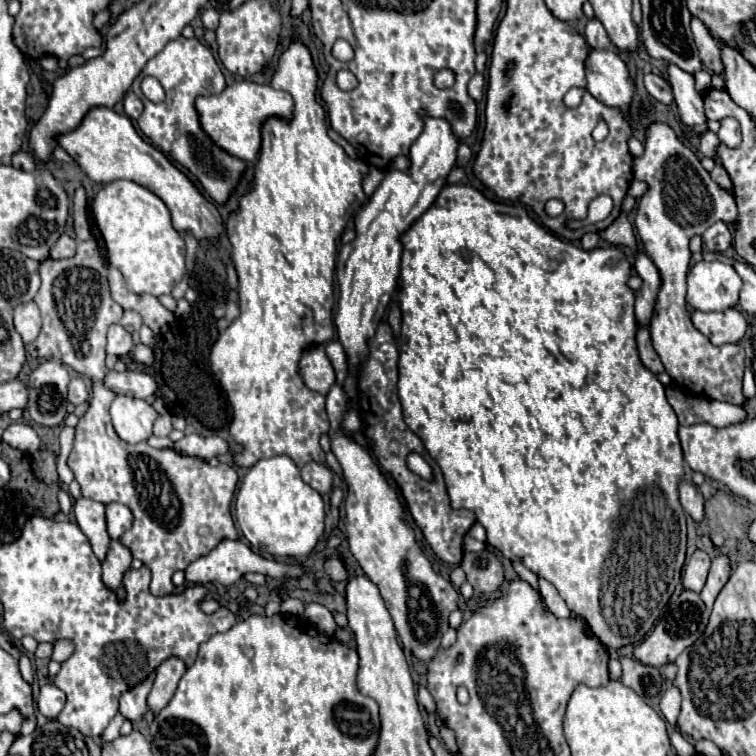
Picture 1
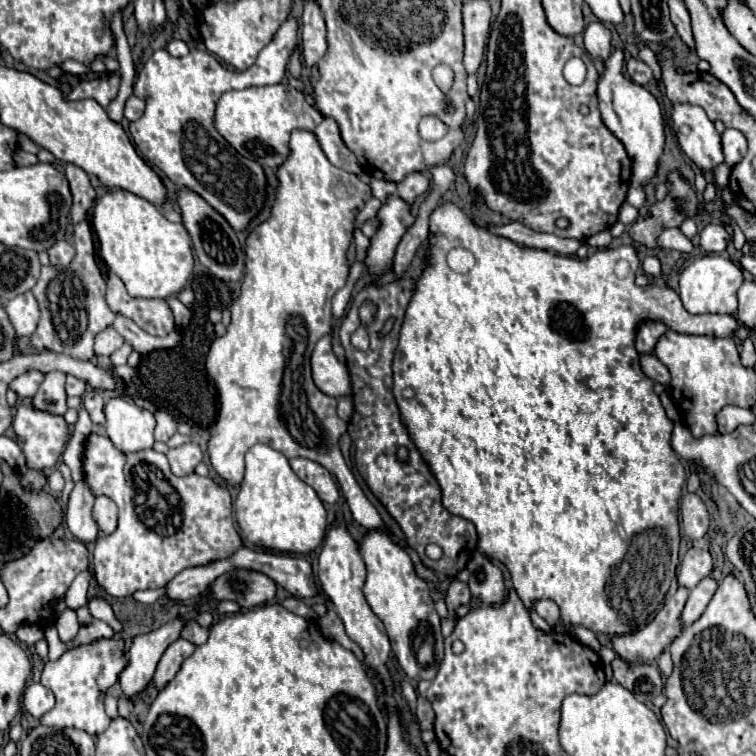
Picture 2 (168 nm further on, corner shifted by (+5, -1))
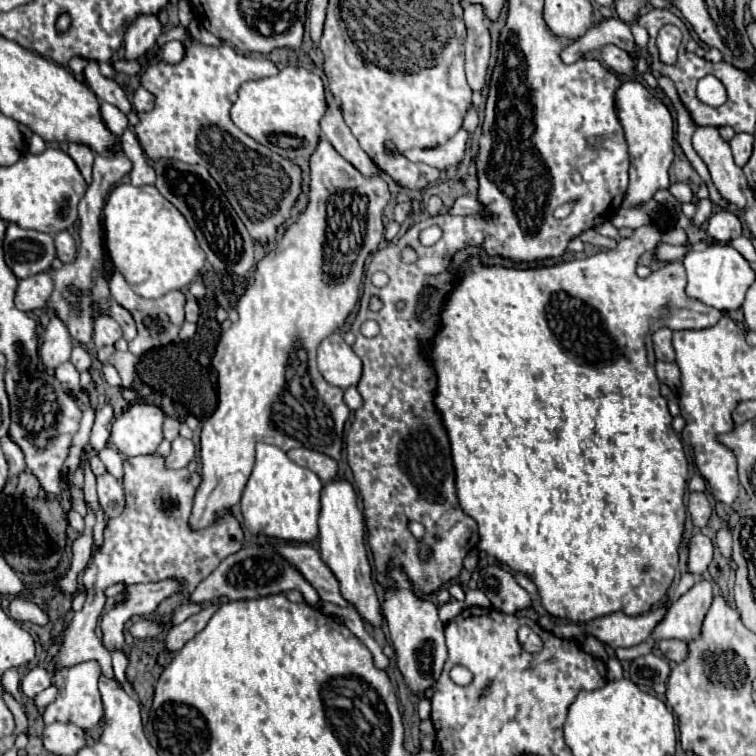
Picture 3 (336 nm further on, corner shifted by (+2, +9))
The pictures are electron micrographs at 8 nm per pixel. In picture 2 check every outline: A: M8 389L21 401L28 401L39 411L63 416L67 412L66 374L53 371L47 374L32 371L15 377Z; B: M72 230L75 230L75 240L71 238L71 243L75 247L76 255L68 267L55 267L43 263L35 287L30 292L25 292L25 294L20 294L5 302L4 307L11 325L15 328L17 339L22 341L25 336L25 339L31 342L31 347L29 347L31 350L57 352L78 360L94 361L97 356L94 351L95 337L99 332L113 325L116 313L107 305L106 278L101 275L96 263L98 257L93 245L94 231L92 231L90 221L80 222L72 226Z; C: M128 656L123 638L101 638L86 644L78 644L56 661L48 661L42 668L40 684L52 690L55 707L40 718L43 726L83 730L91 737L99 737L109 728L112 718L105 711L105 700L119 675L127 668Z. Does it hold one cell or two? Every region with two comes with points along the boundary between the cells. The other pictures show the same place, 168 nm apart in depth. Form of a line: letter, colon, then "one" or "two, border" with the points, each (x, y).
A: two, border (44, 374), (36, 391), (27, 400)
B: two, border (31, 291), (39, 308), (39, 317), (37, 325), (28, 339)
C: one

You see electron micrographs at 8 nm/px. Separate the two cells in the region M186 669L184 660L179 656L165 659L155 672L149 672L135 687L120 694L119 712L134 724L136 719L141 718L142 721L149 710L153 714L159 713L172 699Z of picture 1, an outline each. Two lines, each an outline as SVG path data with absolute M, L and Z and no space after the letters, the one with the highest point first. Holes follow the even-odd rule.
M172 656L169 659L165 659L157 670L155 670L152 690L150 690L150 694L147 697L149 710L153 714L162 711L170 699L172 699L178 687L178 682L186 669L187 666L181 657Z
M149 672L144 680L136 684L135 687L128 688L128 691L120 694L119 712L125 719L137 723L136 719L144 719L145 714L149 711L147 697L152 690L155 672Z

